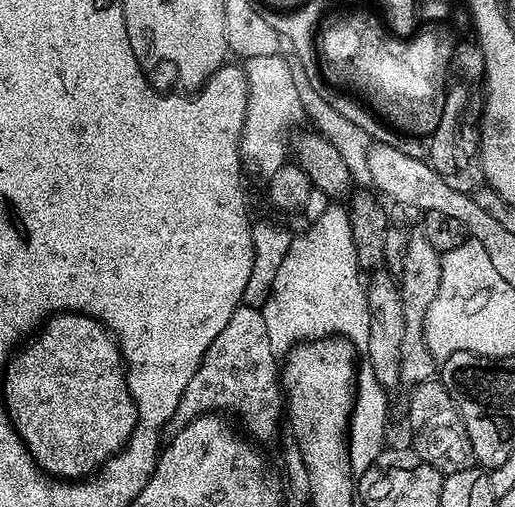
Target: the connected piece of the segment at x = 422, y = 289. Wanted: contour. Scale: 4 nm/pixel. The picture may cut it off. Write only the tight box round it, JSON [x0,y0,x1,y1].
[397,230,441,386]

